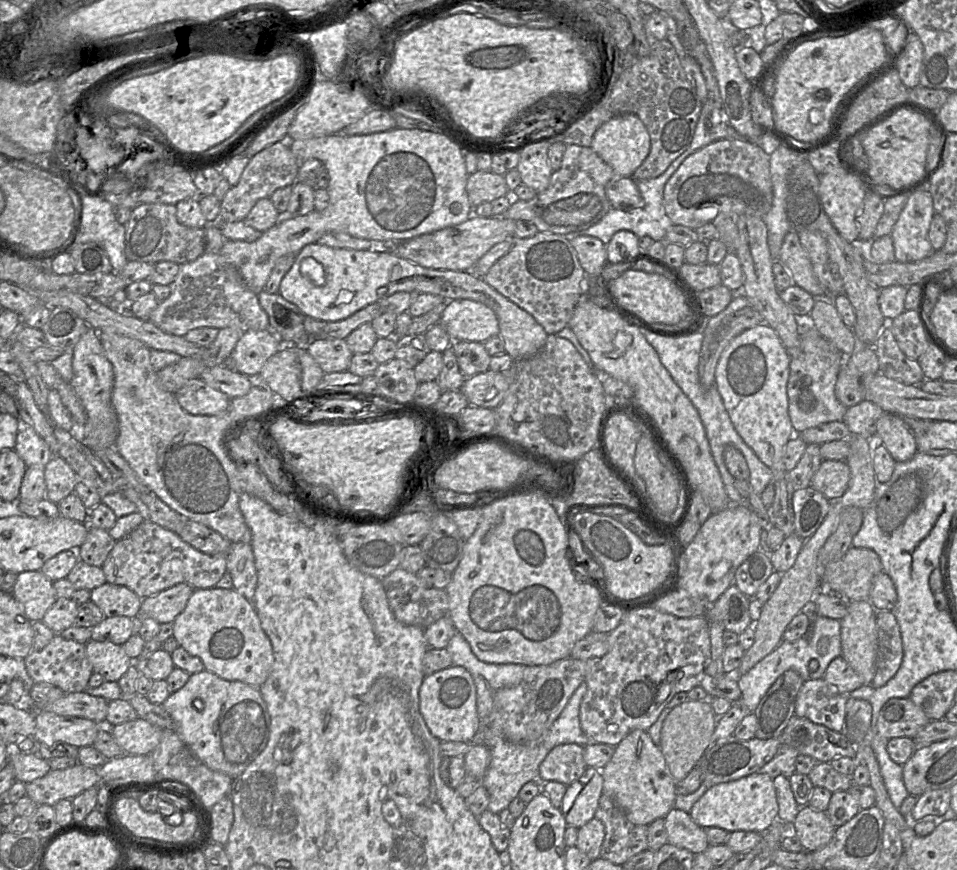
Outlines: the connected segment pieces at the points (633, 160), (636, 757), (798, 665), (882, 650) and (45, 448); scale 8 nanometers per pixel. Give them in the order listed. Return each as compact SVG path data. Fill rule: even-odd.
M623 114L604 123L594 134L591 148L617 175L632 177L650 152L650 136L635 114Z
M647 731L630 732L617 746L609 762L601 769L603 794L635 825L649 826L658 818L665 818L674 808L676 781L670 774L659 746L655 745Z
M816 615L814 619L812 618L811 629L806 636L794 642L783 640L774 651L760 660L747 673L737 678L741 690L740 700L750 712L754 712L768 689L785 671L795 670L804 681L823 678L830 662L838 656L842 656L840 620ZM812 659L819 662L819 667L815 672L810 672L808 669L808 664Z
M876 611L877 660L875 676L871 685L884 686L895 676L903 659L900 627L891 611Z
M22 425L16 438L15 451L27 467L45 468L53 456L46 441L29 425Z

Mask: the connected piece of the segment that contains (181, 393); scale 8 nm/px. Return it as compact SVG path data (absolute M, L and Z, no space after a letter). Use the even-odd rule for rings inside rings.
M201 378L190 380L174 396L187 413L201 416L220 415L228 408L231 400Z

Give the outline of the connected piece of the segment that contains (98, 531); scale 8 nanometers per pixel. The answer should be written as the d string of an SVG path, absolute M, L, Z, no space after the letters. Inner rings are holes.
M89 526L85 541L77 549L78 558L87 564L102 567L115 543L108 530Z

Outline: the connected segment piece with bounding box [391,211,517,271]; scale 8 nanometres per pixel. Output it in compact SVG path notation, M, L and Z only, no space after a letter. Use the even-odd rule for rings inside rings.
M475 211L468 220L461 224L401 242L391 252L424 268L452 271L472 270L478 260L494 245L514 237L516 221L502 216L480 217Z

